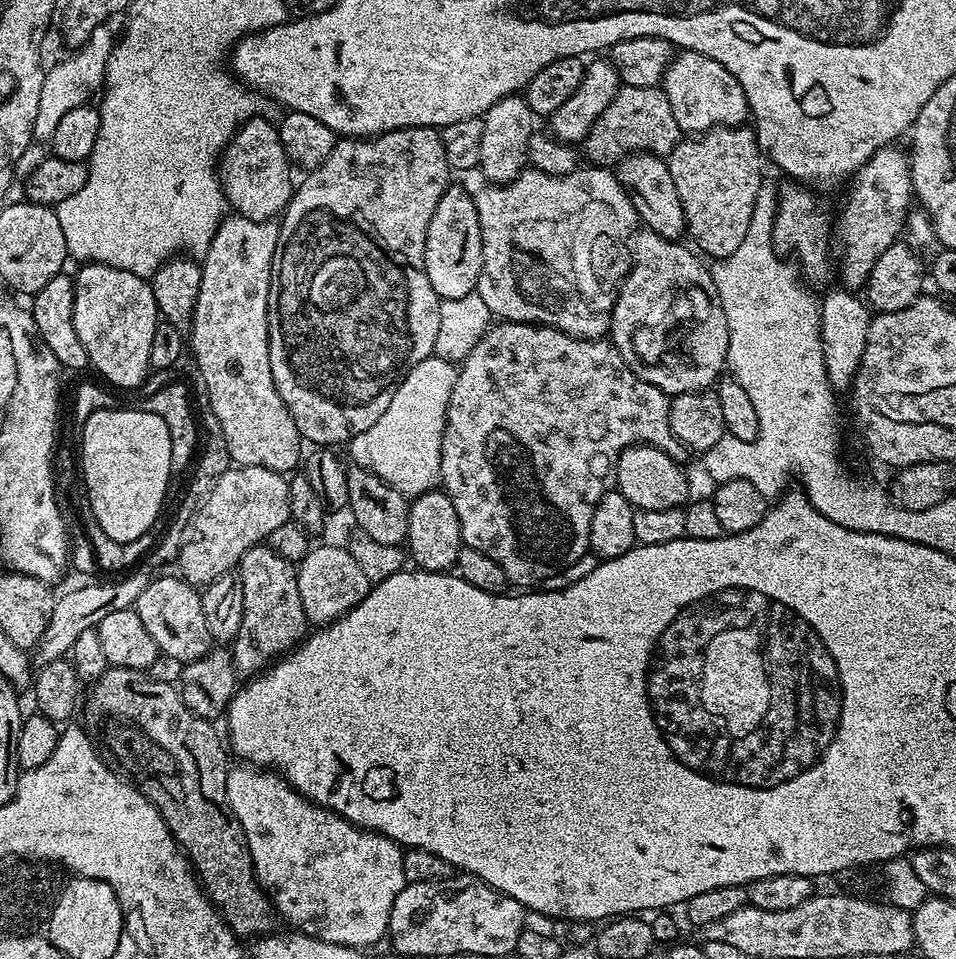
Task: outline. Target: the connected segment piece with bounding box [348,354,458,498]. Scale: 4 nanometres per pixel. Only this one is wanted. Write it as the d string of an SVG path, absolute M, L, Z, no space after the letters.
M435 354L410 369L396 385L396 393L390 398L390 406L386 406L386 414L349 445L348 450L356 457L355 463L378 474L378 478L394 486L394 490L403 496L415 498L433 491L442 480L442 434L457 371L453 361L443 360Z

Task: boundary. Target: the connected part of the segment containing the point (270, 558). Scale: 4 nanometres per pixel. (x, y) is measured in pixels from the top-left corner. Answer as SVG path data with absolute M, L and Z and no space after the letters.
M267 543L255 544L240 560L238 579L242 590L242 626L230 651L241 677L251 678L288 655L309 631L310 625L298 595L297 565L274 554Z

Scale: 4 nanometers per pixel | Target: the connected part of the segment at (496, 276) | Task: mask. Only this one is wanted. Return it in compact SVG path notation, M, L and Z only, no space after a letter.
M531 166L524 169L518 178L514 178L508 184L497 184L495 186L484 186L479 193L475 193L474 199L478 210L478 222L482 230L482 270L476 283L478 295L482 302L492 311L493 317L504 322L515 322L518 324L538 324L550 328L556 328L571 336L577 336L583 340L598 340L609 335L612 327L612 311L616 305L616 295L620 292L620 286L627 278L629 270L632 269L632 248L630 247L630 236L628 240L628 228L638 224L636 208L632 200L620 184L619 175L611 172L608 166L581 166L568 176L551 176L542 174Z

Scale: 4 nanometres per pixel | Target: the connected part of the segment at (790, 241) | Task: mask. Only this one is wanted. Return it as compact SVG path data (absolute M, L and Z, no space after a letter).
M788 182L785 188L779 189L772 244L781 256L794 258L809 281L824 280L828 276L828 255L832 252L832 224L819 202L804 188L807 187L803 183Z

